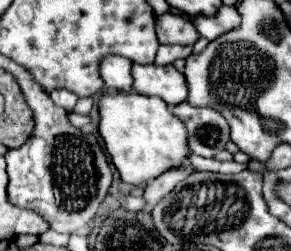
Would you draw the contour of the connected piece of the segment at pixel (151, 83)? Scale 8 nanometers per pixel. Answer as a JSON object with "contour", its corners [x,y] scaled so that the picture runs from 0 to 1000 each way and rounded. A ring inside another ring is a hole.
{"contour":[[[457,255],[457,311],[464,367],[491,382],[546,382],[581,422],[643,398],[643,335],[629,319],[629,295],[608,287],[595,255],[581,263]]]}

